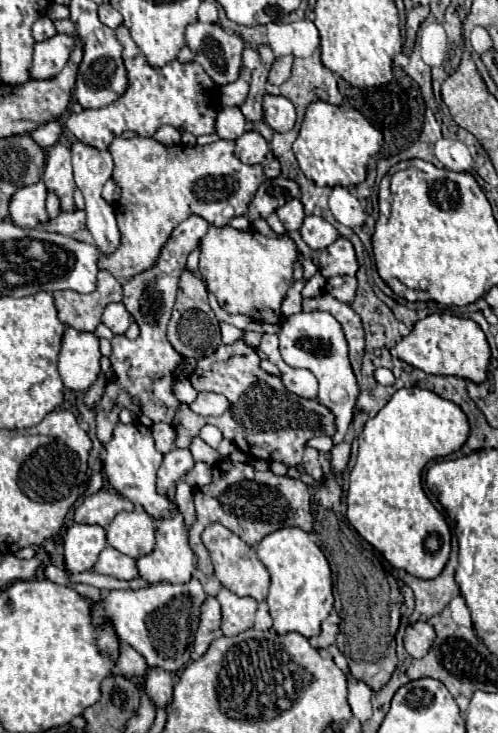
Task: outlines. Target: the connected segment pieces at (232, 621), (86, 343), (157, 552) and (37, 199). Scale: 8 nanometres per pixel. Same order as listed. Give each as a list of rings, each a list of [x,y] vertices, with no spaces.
[[[221,588],[215,596],[223,608],[221,632],[225,636],[237,636],[249,628],[253,628],[253,616],[257,610],[257,602],[253,598],[239,598],[227,588]]]
[[[65,328],[59,352],[59,374],[67,388],[85,392],[99,374],[99,358],[99,340],[95,334]]]
[[[177,512],[173,518],[163,518],[159,522],[159,528],[155,532],[155,538],[157,538],[157,546],[153,552],[137,558],[137,570],[139,570],[139,576],[145,580],[145,582],[169,582],[169,584],[185,584],[189,582],[191,574],[193,574],[193,550],[189,548],[189,542],[187,542],[187,530],[183,526],[183,518],[181,514]]]
[[[43,182],[19,188],[9,202],[9,214],[13,222],[21,228],[35,228],[47,218],[45,210],[47,188]]]

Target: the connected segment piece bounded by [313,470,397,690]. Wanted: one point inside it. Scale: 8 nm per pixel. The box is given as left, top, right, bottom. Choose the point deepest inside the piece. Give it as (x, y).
(361, 592)

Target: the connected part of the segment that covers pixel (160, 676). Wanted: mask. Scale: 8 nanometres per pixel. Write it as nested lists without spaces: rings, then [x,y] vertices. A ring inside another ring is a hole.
[[[149,670],[145,680],[145,694],[157,708],[167,708],[173,700],[173,678],[165,670]]]

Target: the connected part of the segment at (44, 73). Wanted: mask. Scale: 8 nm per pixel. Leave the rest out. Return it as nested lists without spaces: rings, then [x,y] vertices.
[[[55,34],[45,42],[37,42],[33,50],[31,78],[47,80],[57,76],[63,70],[65,62],[69,60],[73,48],[75,48],[75,36],[71,34]]]

